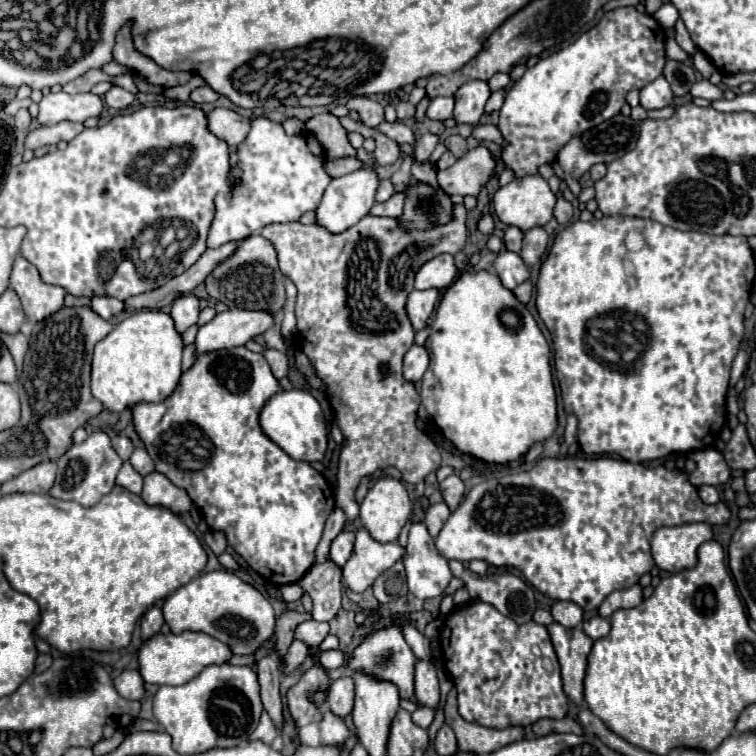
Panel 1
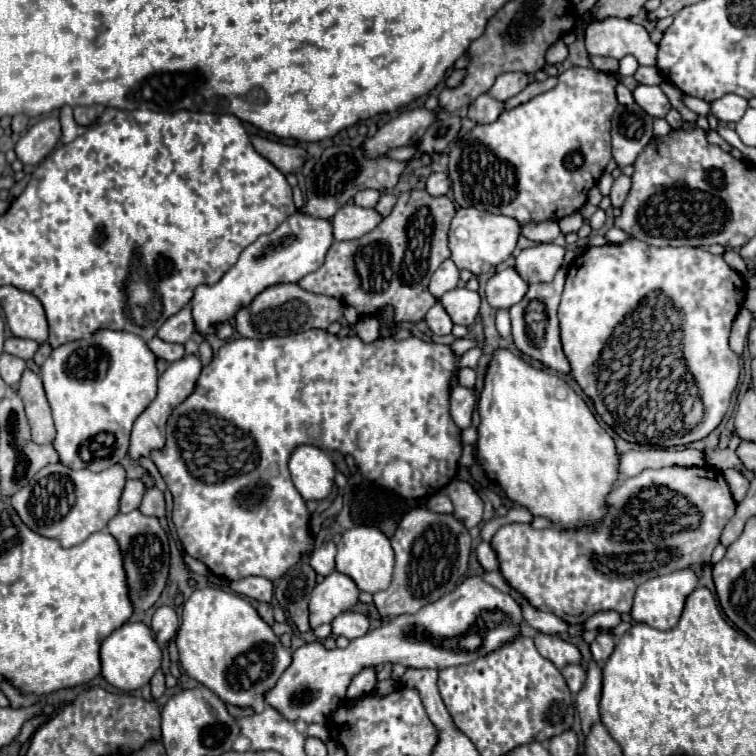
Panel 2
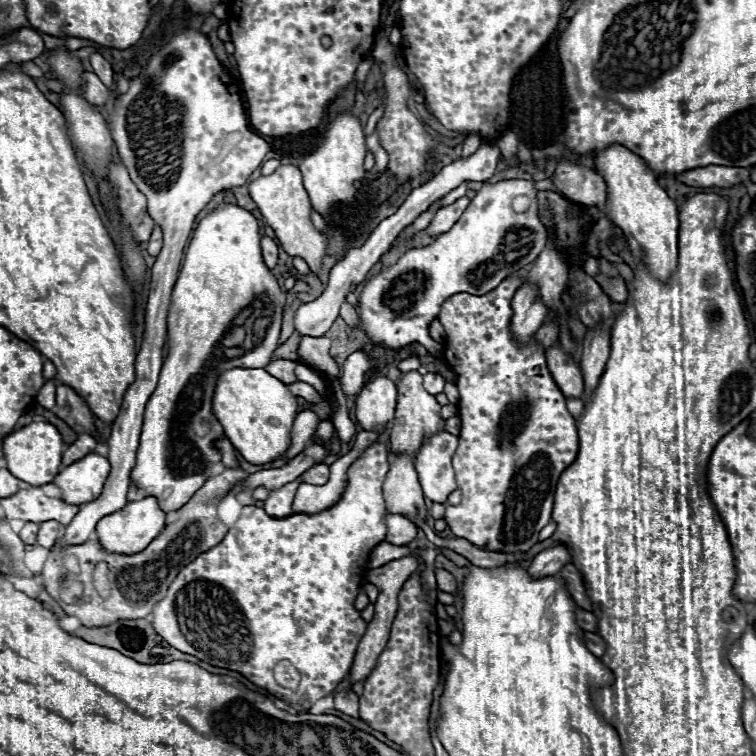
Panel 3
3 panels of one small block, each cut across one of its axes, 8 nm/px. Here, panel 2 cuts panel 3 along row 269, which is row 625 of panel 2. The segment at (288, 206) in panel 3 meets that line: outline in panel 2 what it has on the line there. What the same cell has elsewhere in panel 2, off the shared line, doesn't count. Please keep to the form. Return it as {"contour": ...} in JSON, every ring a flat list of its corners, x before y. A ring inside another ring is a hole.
{"contour":[[340,572,328,574,312,590,312,596,308,602,310,628,314,630,324,622,332,622,338,614,350,610,358,602,358,594,360,590,348,576]]}

